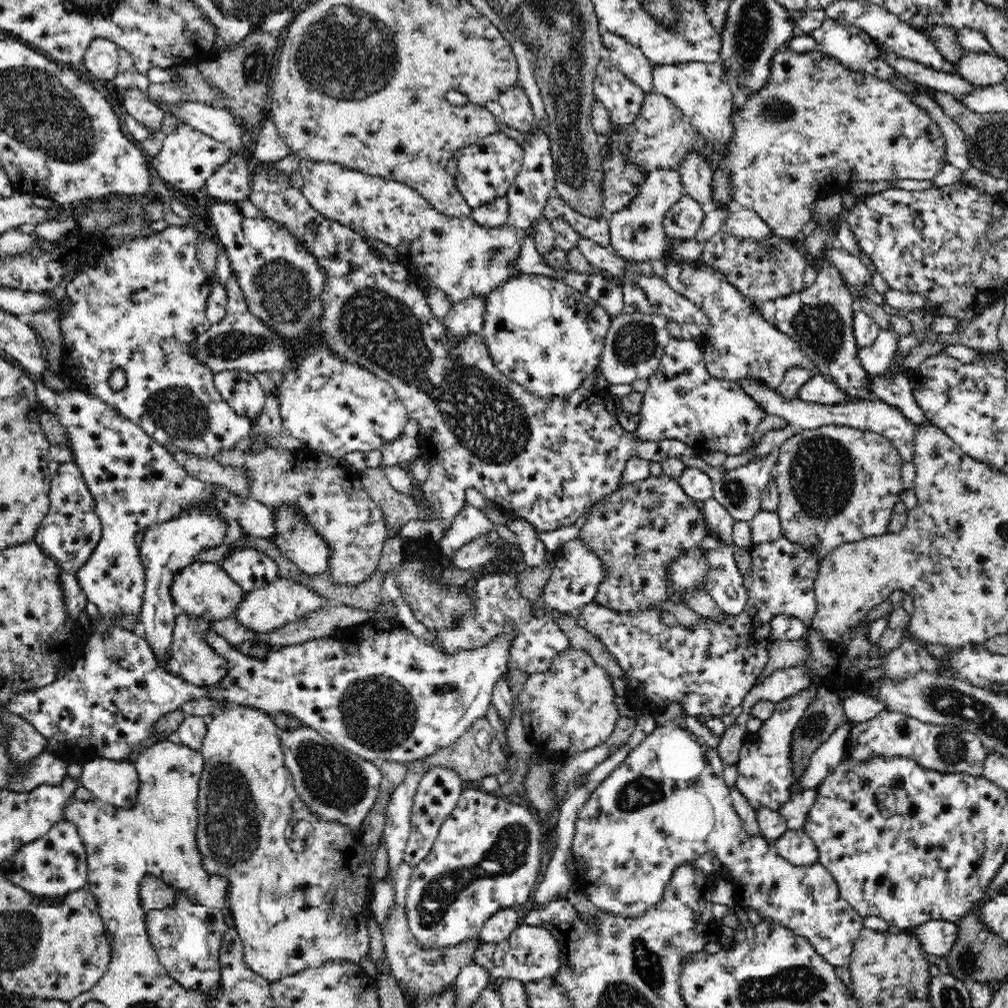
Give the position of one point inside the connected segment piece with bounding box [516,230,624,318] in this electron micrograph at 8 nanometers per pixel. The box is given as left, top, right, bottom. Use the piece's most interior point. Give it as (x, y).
(599, 288)

